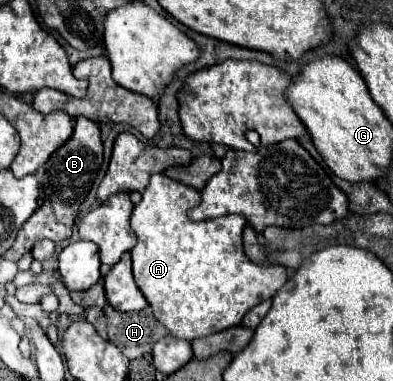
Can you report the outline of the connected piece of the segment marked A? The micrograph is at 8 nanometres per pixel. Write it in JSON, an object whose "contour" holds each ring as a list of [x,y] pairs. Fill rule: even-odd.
{"contour":[[[153,174],[147,188],[143,190],[143,200],[133,208],[131,214],[131,228],[137,234],[137,244],[131,250],[135,284],[153,308],[155,318],[175,338],[183,340],[195,340],[213,332],[227,330],[231,326],[239,326],[243,316],[253,306],[273,298],[275,292],[287,282],[285,266],[259,266],[245,256],[241,242],[241,232],[245,226],[243,216],[225,216],[203,222],[190,220],[190,204],[200,201],[200,192],[194,188],[179,184],[165,174]]]}

